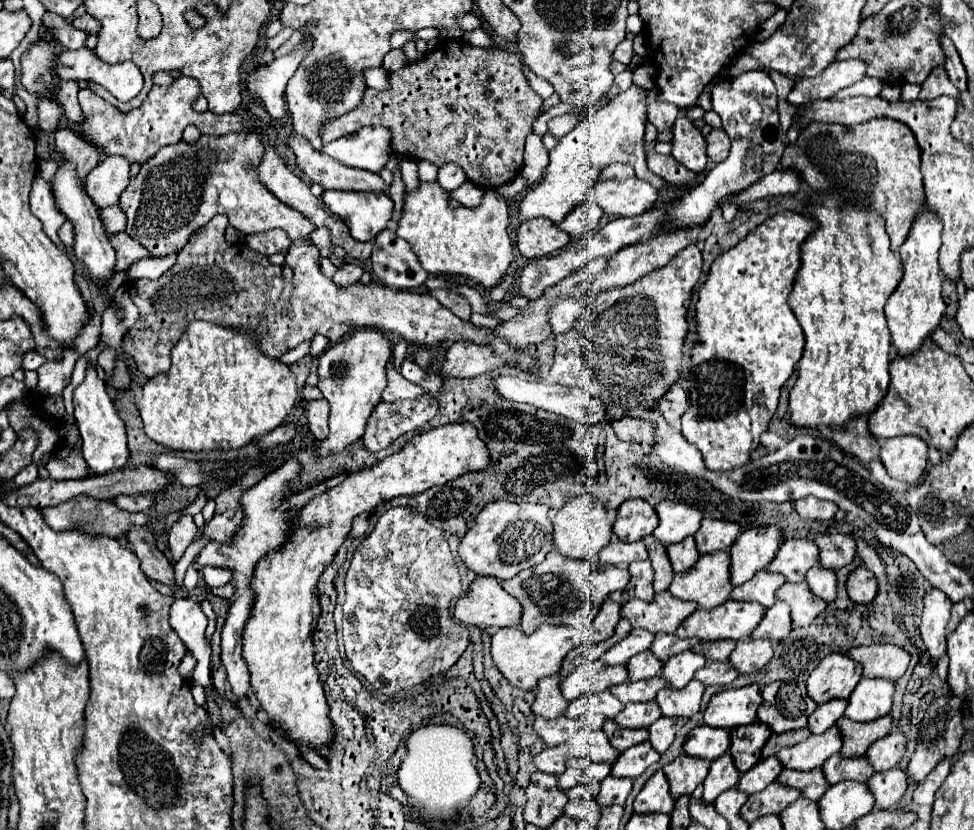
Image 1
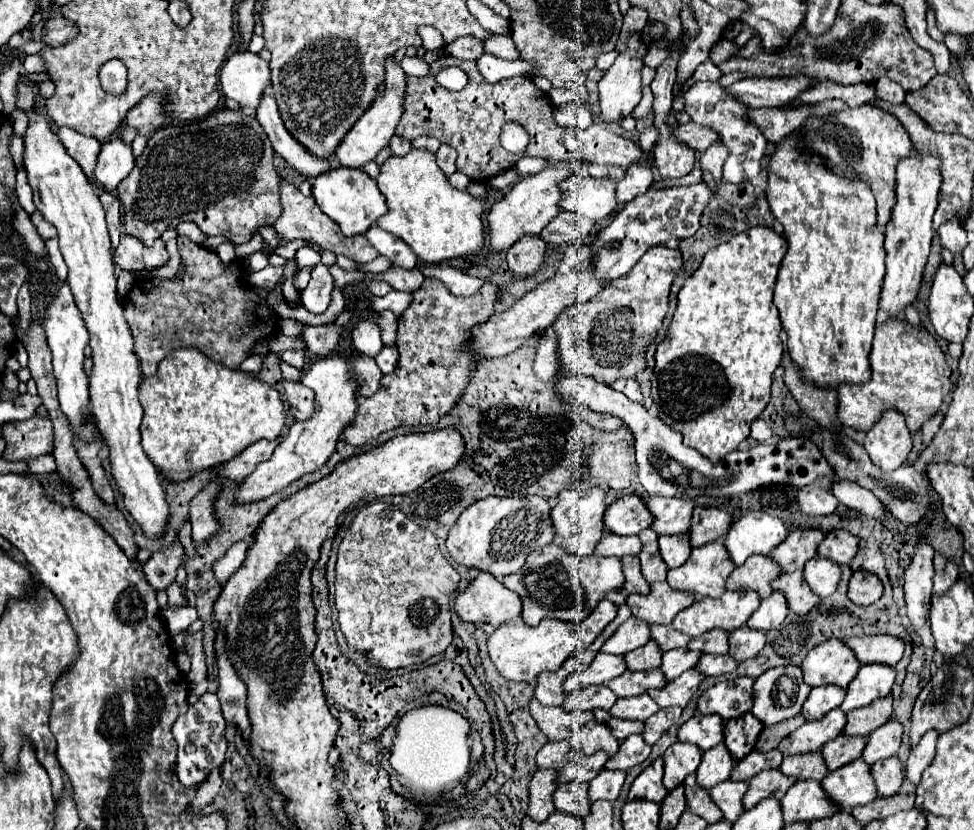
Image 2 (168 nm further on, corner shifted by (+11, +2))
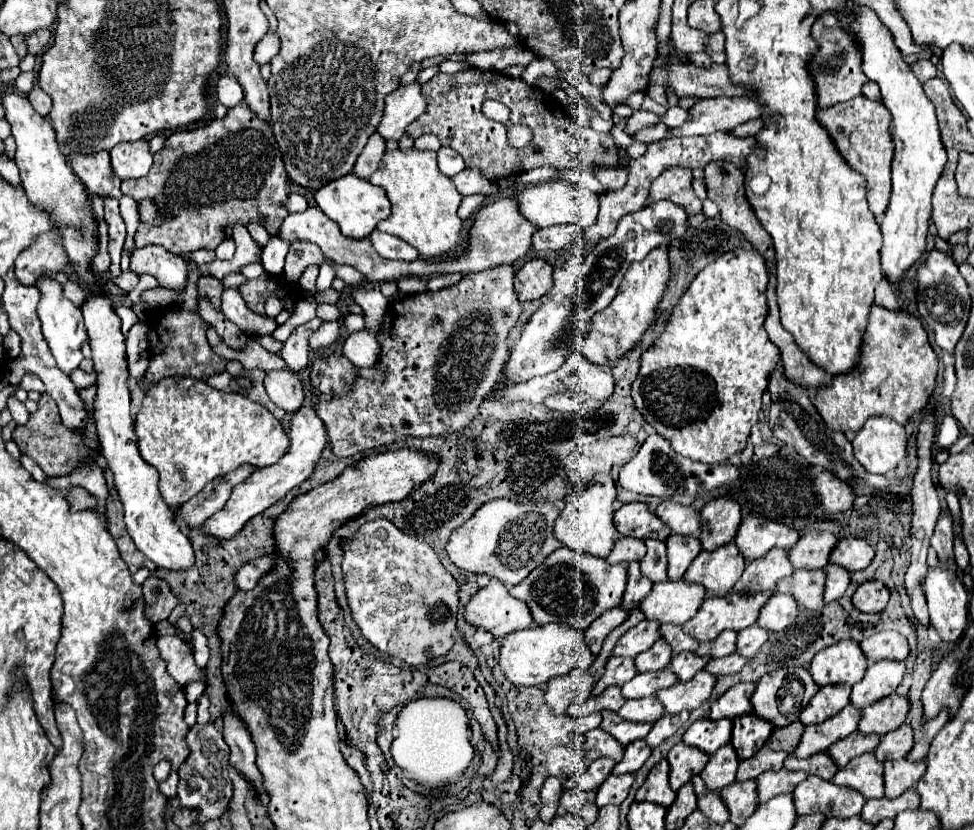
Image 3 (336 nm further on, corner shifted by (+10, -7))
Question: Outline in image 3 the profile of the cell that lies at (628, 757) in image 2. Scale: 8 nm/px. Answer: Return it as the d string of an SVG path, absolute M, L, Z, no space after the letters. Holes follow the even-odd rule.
M634 740L626 746L624 750L624 758L614 766L612 774L620 776L620 774L634 774L636 770L642 768L642 764L650 758L650 748L646 746L644 740Z

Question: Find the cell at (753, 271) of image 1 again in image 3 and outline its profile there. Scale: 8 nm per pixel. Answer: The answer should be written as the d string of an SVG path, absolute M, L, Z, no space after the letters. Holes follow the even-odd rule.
M736 248L736 250L730 250L730 252L722 254L720 258L710 262L710 266L706 266L706 270L702 270L702 274L698 274L698 278L694 278L690 288L686 290L686 294L682 294L678 306L670 314L668 324L666 324L664 332L660 334L660 338L654 342L654 346L650 350L646 350L646 354L642 354L640 374L638 374L638 380L632 386L632 396L634 396L634 402L636 402L636 410L644 416L644 420L660 436L670 438L670 442L674 444L674 450L680 456L686 456L686 458L692 458L692 460L698 460L698 462L706 462L706 464L726 464L726 460L732 454L744 450L746 440L750 436L750 428L752 428L752 424L758 422L758 414L762 410L762 394L768 388L770 374L780 364L780 350L768 340L768 334L764 330L764 320L768 316L768 302L766 302L768 282L770 282L770 274L768 274L768 268L766 268L766 258L760 252Z

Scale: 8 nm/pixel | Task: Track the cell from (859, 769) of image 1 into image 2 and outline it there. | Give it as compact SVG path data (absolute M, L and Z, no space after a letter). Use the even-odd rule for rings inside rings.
M837 735L835 739L831 739L829 743L823 745L821 753L825 757L825 763L827 763L827 769L833 771L833 769L839 769L855 759L861 757L863 753L863 747L867 745L867 735L865 737L853 737L853 735Z

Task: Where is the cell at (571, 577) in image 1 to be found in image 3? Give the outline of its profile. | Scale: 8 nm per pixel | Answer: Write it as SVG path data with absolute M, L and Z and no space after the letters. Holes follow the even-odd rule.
M566 546L554 550L528 578L510 588L510 594L528 604L530 614L538 626L558 622L586 632L588 626L606 610L622 604L626 590L626 564L608 564L590 554L578 554Z

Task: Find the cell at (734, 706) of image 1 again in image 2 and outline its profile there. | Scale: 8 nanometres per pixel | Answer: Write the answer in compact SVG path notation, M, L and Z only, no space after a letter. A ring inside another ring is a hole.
M737 677L733 681L721 681L707 689L699 697L699 713L711 715L717 713L725 721L741 717L753 707L753 679Z

